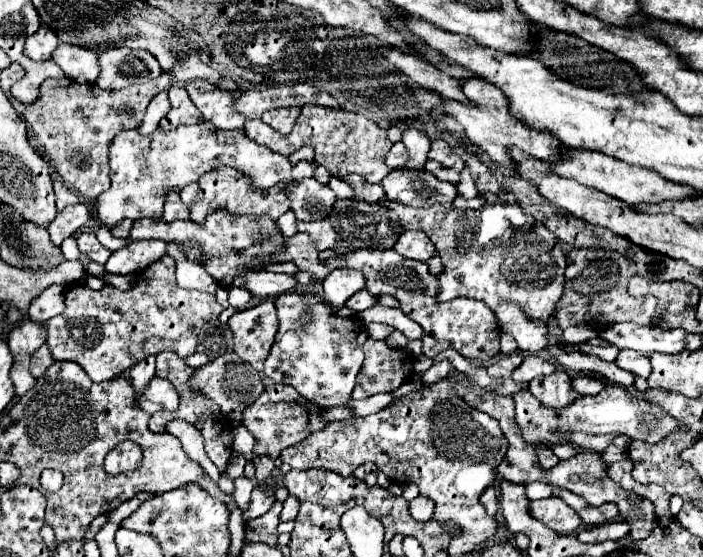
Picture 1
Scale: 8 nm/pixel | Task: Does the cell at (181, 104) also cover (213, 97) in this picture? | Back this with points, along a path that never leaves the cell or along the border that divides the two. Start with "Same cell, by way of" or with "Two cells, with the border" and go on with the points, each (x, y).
Two cells, with the border (183, 85), (186, 93), (188, 93), (188, 97), (190, 97), (192, 103), (194, 103), (207, 121)

